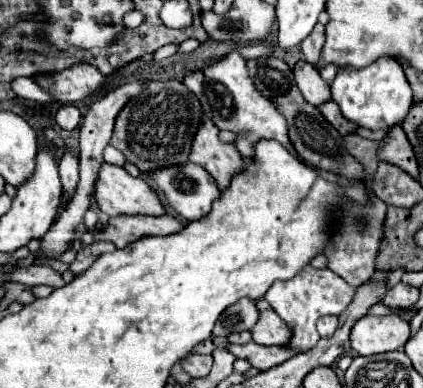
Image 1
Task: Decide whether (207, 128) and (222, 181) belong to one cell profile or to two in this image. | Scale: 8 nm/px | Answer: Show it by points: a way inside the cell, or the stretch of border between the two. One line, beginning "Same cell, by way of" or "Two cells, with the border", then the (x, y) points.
Same cell, by way of (223, 163)

